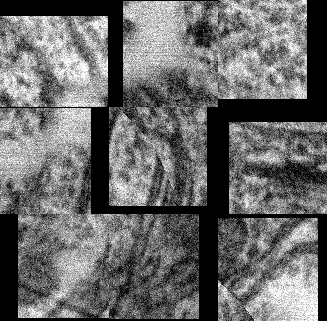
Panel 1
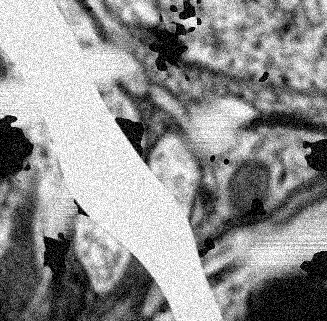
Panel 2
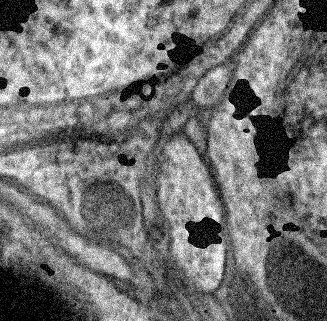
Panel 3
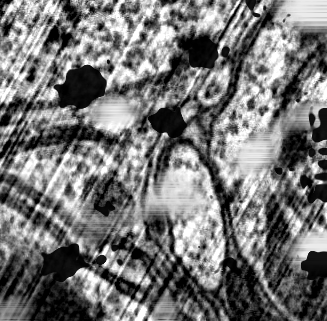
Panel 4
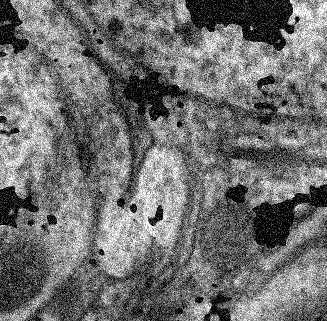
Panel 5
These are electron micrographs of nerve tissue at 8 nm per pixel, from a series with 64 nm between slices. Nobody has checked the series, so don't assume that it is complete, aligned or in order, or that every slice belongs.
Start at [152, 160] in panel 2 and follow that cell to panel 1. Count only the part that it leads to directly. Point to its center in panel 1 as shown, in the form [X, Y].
[110, 224]

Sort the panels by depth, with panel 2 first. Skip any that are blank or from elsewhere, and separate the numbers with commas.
2, 4, 3, 5, 1

